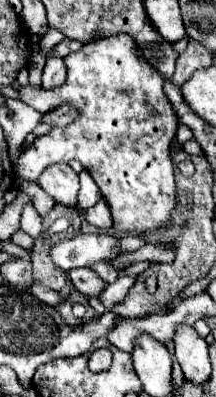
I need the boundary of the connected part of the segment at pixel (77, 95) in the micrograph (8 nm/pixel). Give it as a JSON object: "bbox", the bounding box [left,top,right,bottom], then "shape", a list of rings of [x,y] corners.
{"bbox":[17,35,179,233],"shape":[[[129,35],[85,43],[81,51],[67,55],[65,63],[67,81],[61,87],[45,91],[25,85],[19,89],[19,99],[39,113],[71,105],[79,117],[63,129],[51,129],[37,137],[17,159],[17,175],[37,179],[45,167],[77,159],[85,165],[107,199],[115,233],[149,233],[155,227],[169,225],[175,207],[173,161],[169,151],[179,119],[163,93],[163,79],[145,57],[139,55]]]}

